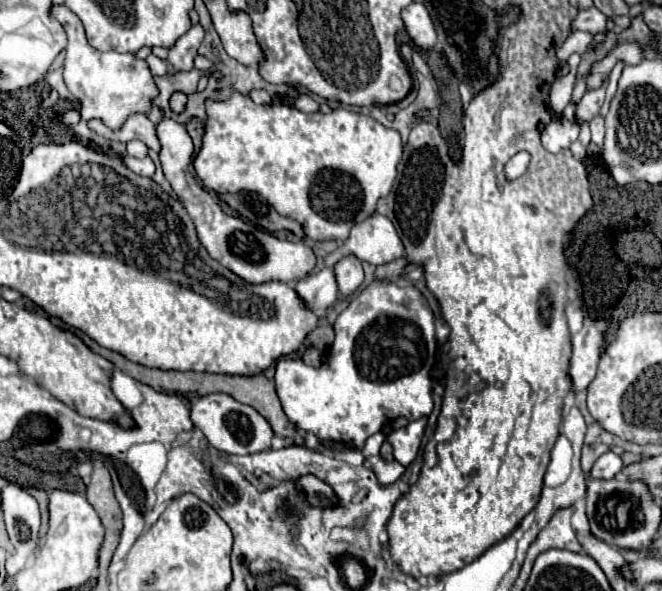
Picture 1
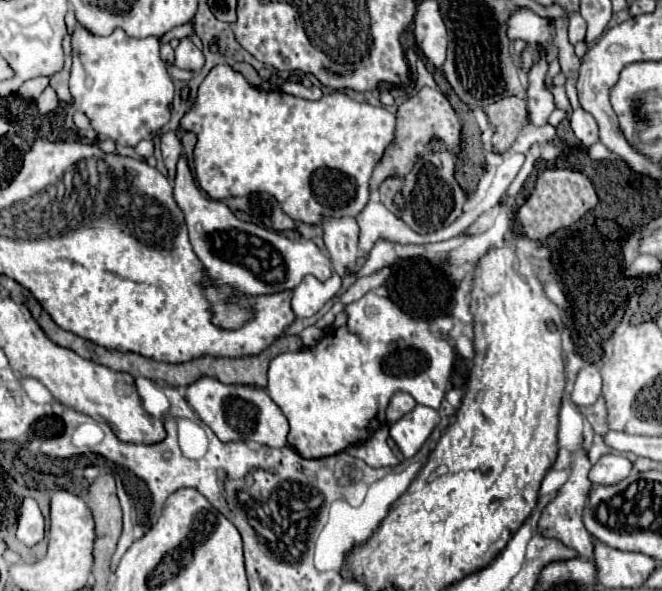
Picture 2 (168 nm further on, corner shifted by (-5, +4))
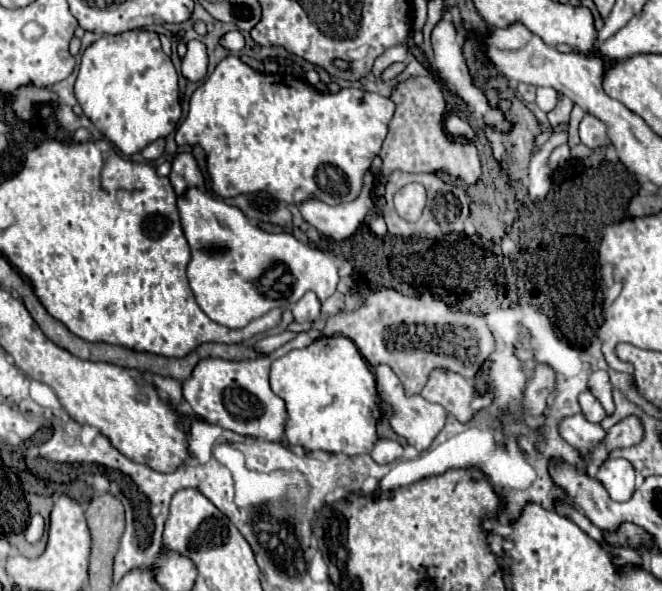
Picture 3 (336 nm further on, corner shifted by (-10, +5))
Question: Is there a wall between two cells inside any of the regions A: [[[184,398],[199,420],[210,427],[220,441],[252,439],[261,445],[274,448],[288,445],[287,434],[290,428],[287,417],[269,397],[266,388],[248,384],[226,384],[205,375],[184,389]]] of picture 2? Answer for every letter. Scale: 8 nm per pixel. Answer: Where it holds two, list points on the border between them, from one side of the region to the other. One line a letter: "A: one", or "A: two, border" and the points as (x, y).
A: one

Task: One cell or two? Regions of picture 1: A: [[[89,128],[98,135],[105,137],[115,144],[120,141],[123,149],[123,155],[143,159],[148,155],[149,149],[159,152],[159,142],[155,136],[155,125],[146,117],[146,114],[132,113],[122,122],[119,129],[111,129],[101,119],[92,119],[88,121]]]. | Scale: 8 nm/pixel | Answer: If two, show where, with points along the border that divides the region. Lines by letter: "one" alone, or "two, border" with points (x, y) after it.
A: two, border (122, 145), (129, 140), (137, 139), (141, 140), (149, 148)

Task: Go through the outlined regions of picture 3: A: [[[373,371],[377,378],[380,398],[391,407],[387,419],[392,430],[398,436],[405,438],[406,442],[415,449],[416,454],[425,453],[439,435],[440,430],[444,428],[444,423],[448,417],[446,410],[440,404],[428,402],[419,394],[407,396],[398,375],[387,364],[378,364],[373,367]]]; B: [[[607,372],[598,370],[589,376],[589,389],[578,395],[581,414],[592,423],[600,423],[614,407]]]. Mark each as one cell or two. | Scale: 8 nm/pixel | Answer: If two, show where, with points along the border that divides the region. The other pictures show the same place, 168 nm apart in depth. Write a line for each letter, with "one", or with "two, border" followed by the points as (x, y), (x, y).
A: one
B: two, border (588, 389), (599, 400), (601, 405), (609, 410)

